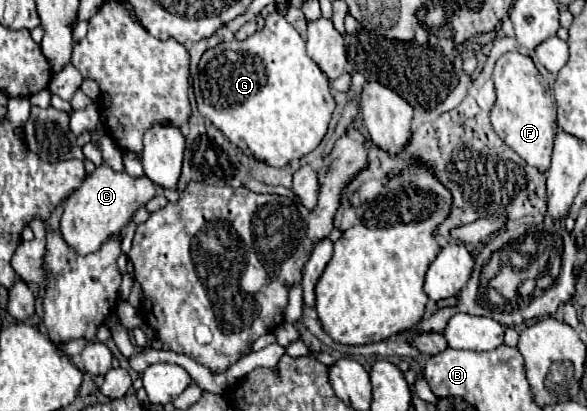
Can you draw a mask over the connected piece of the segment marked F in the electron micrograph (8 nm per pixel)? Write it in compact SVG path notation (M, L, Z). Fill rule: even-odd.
M518 51L504 53L496 61L492 79L496 85L496 103L490 113L494 131L528 165L534 165L538 171L548 171L556 137L556 107L548 81L538 73L534 61Z

